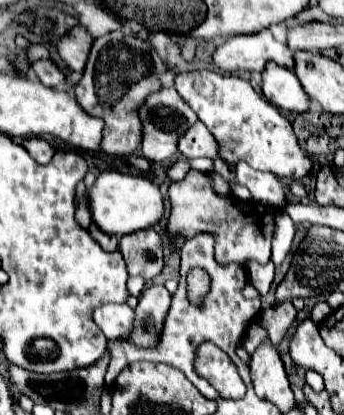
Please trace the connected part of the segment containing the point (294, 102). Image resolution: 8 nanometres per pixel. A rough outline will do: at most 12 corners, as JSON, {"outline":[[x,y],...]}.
{"outline":[[266,65],[262,93],[278,109],[306,113],[310,97],[294,71]]}

